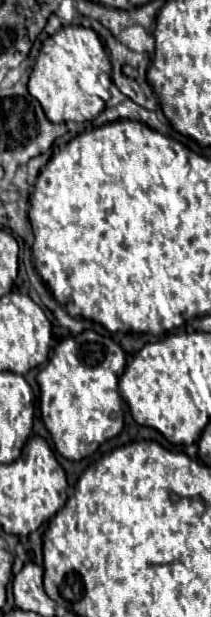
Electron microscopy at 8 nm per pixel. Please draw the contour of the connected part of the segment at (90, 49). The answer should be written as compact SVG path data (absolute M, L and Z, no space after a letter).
M63 26L39 52L29 78L29 94L41 102L51 122L87 122L105 108L111 85L111 62L97 34L83 26Z

